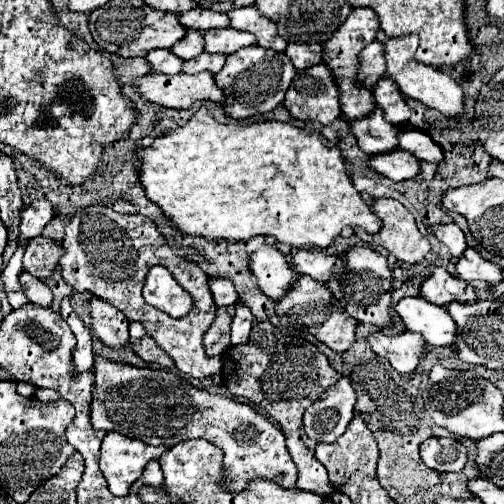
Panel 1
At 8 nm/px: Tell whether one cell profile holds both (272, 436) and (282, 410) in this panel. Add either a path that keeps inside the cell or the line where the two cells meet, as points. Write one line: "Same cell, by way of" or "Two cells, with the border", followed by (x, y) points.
Two cells, with the border (264, 414), (266, 414), (274, 422)

